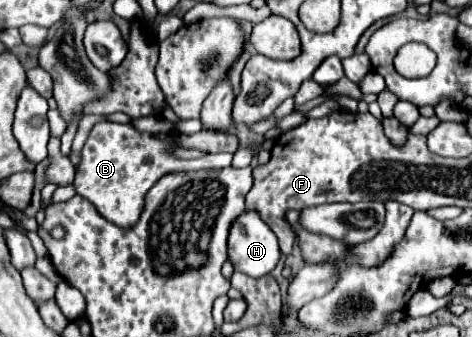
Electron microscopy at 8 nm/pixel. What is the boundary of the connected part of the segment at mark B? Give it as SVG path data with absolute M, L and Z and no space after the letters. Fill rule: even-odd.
M99 121L81 151L79 171L75 175L75 191L89 199L103 217L119 227L131 227L137 223L143 211L143 199L149 187L165 173L173 171L199 171L199 169L219 169L231 165L231 153L205 155L201 159L177 159L167 153L169 145L165 141L153 139L149 133L139 133L131 125L119 125L109 121Z

